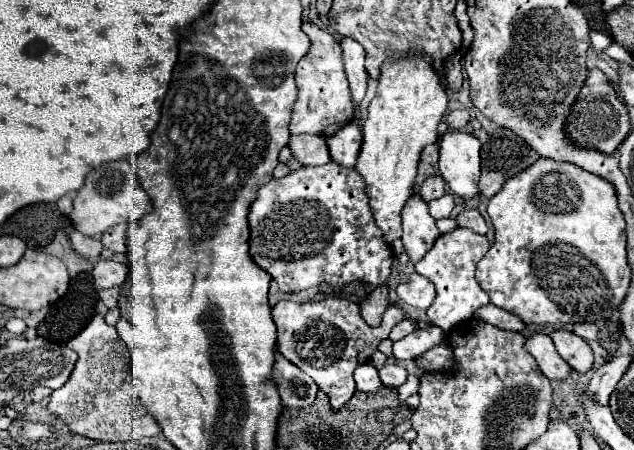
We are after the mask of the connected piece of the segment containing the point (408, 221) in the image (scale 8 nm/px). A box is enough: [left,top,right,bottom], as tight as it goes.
[402,190,440,262]

